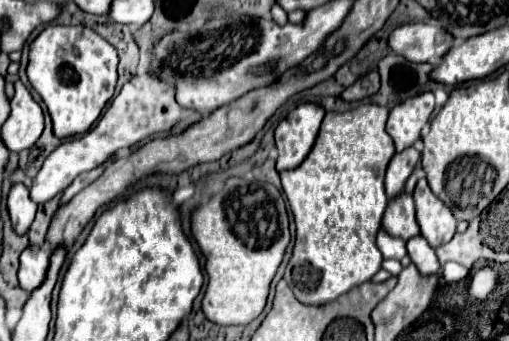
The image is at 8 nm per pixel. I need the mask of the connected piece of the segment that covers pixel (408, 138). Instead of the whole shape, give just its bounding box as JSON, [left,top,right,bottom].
[386,91,434,151]

